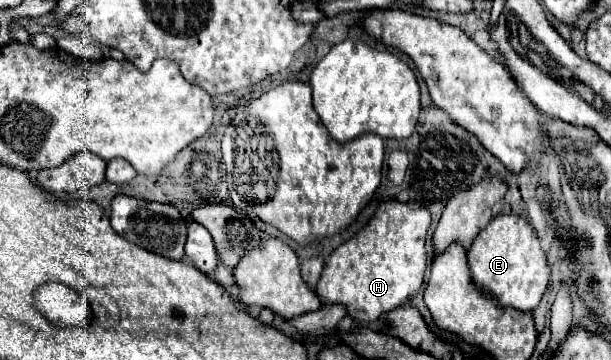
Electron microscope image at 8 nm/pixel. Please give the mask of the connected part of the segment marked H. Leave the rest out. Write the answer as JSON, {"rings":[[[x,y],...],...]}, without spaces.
{"rings":[[[395,196],[381,200],[369,222],[331,252],[315,292],[323,304],[345,304],[349,316],[359,324],[373,322],[383,312],[405,304],[423,284],[429,226],[431,212],[425,206],[401,202]]]}

